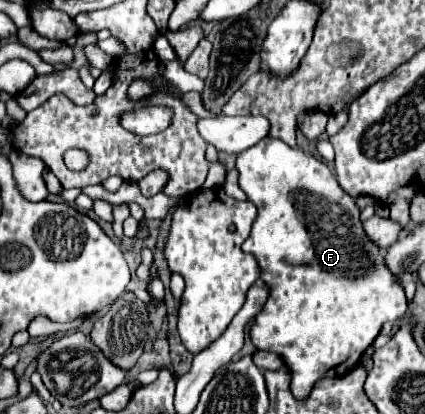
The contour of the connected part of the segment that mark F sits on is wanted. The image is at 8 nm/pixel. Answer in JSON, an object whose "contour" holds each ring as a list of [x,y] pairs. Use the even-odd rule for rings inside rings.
{"contour":[[[266,136],[262,142],[258,142],[256,146],[244,150],[238,154],[236,158],[236,168],[240,172],[240,188],[246,192],[248,200],[258,208],[258,216],[252,224],[252,232],[250,236],[246,238],[246,242],[242,244],[242,250],[248,250],[250,254],[256,256],[260,268],[262,268],[262,280],[270,286],[270,298],[268,302],[264,304],[262,312],[256,316],[252,328],[250,328],[250,338],[254,342],[254,346],[258,350],[268,350],[268,352],[276,352],[282,356],[282,360],[286,362],[286,366],[290,368],[292,372],[292,394],[296,398],[306,398],[314,386],[316,380],[324,378],[328,372],[330,374],[336,374],[340,370],[340,364],[346,364],[348,362],[348,370],[354,368],[360,360],[360,356],[364,354],[364,350],[376,340],[376,336],[380,334],[380,328],[384,322],[396,322],[404,312],[406,312],[406,296],[404,296],[404,290],[400,284],[396,284],[396,278],[390,274],[390,270],[386,270],[386,264],[384,264],[384,258],[382,258],[382,250],[378,246],[374,246],[374,242],[370,242],[366,238],[366,234],[362,236],[362,222],[360,222],[360,210],[354,202],[354,198],[350,198],[348,194],[344,194],[344,190],[340,188],[338,180],[334,178],[334,174],[328,170],[328,166],[314,158],[310,152],[304,152],[302,148],[298,146],[286,146],[282,140],[276,140],[276,138],[270,138]]]}

